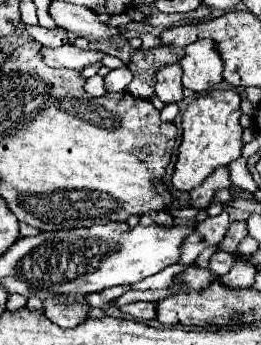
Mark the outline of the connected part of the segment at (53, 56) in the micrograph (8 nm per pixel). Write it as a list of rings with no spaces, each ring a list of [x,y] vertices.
[[[64,44],[56,50],[52,48],[42,48],[44,62],[50,68],[68,68],[68,70],[84,70],[90,64],[100,62],[106,54],[100,50],[80,50],[76,46]]]

